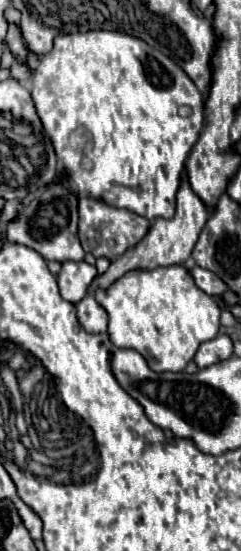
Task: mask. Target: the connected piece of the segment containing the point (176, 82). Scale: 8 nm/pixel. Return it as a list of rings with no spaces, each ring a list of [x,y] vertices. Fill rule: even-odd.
[[[89,30],[89,32],[75,32],[75,34],[59,34],[59,38],[55,38],[53,50],[47,52],[41,58],[39,66],[33,72],[31,96],[33,96],[33,102],[35,102],[37,114],[43,122],[43,128],[53,142],[55,154],[63,162],[65,172],[71,180],[71,186],[79,196],[91,196],[91,198],[107,202],[109,206],[127,208],[127,210],[131,210],[139,216],[145,216],[147,220],[171,218],[175,214],[175,192],[179,188],[179,180],[181,180],[181,174],[185,170],[185,160],[187,160],[191,148],[195,146],[195,142],[197,142],[197,138],[203,130],[203,96],[195,88],[195,84],[189,80],[189,76],[171,58],[167,58],[163,52],[153,50],[141,38],[135,38],[135,36],[129,36],[129,34],[123,34],[123,32]],[[83,156],[93,160],[93,170],[83,170],[81,168],[81,158]]]

